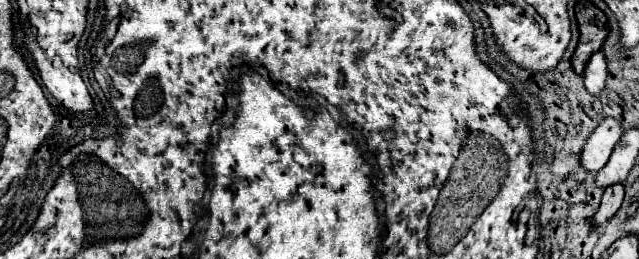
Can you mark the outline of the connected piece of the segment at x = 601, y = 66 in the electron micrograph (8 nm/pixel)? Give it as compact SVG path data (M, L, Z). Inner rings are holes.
M595 52L589 58L587 68L585 68L585 74L583 74L583 82L585 82L587 92L591 92L591 94L597 96L605 88L605 78L607 78L607 62L605 62L605 56L603 56L603 52Z

